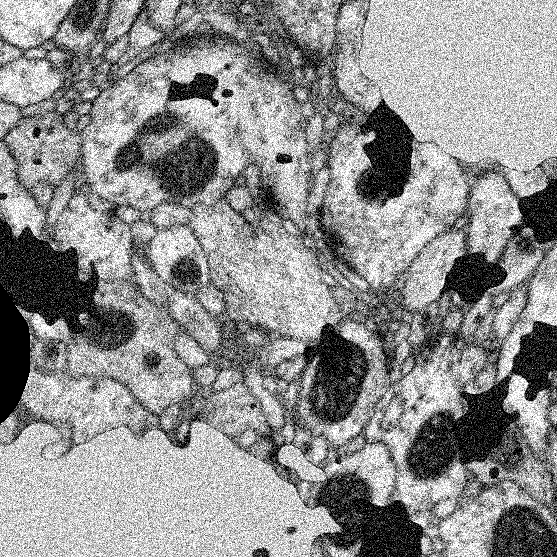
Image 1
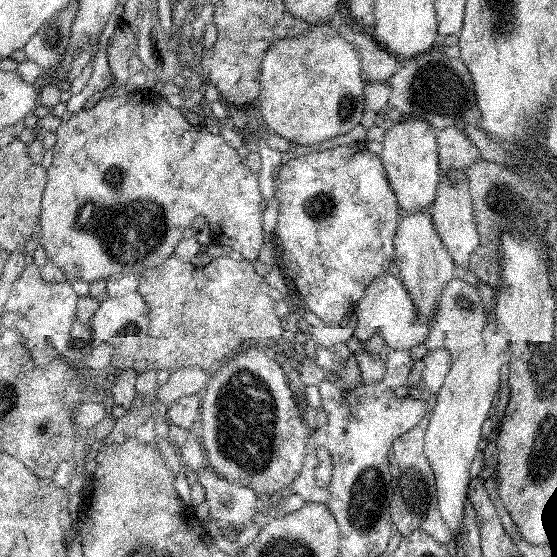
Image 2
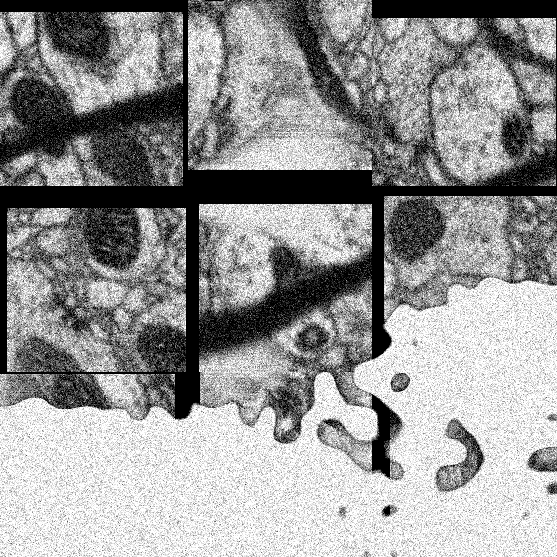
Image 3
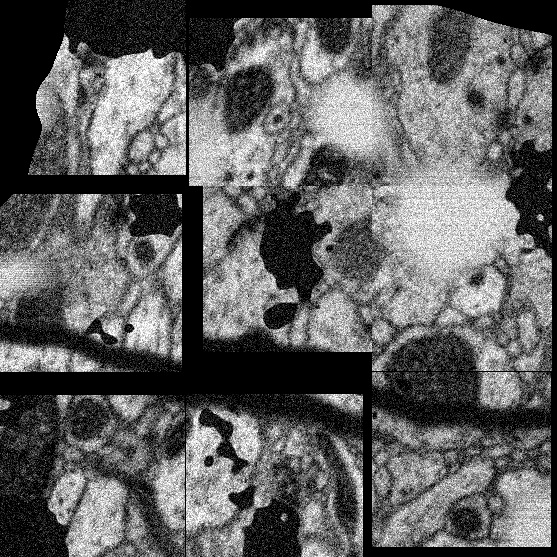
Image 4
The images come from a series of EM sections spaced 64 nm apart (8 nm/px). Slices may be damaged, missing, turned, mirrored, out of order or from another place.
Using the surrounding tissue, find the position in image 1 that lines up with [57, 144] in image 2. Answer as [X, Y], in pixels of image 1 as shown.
[94, 108]

